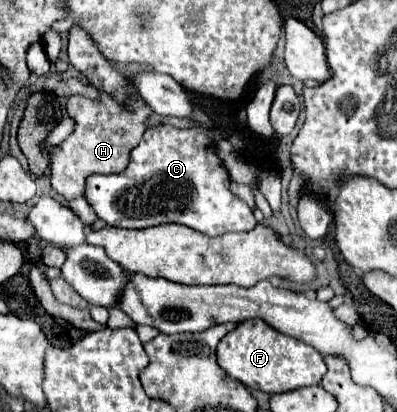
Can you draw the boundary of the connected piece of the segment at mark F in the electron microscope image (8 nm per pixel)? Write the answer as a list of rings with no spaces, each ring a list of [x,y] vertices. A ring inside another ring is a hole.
[[[246,320],[238,324],[230,336],[218,344],[218,366],[232,378],[252,390],[266,394],[282,394],[304,386],[320,384],[326,374],[324,358],[306,342],[284,336],[260,320]]]

